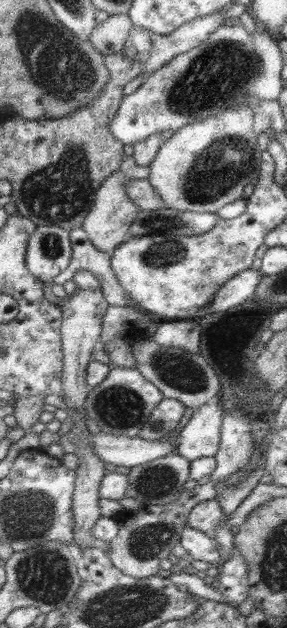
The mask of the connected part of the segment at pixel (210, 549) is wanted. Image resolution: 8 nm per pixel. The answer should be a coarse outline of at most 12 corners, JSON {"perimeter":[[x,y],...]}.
{"perimeter":[[184,525],[179,544],[192,560],[221,561],[213,539]]}

